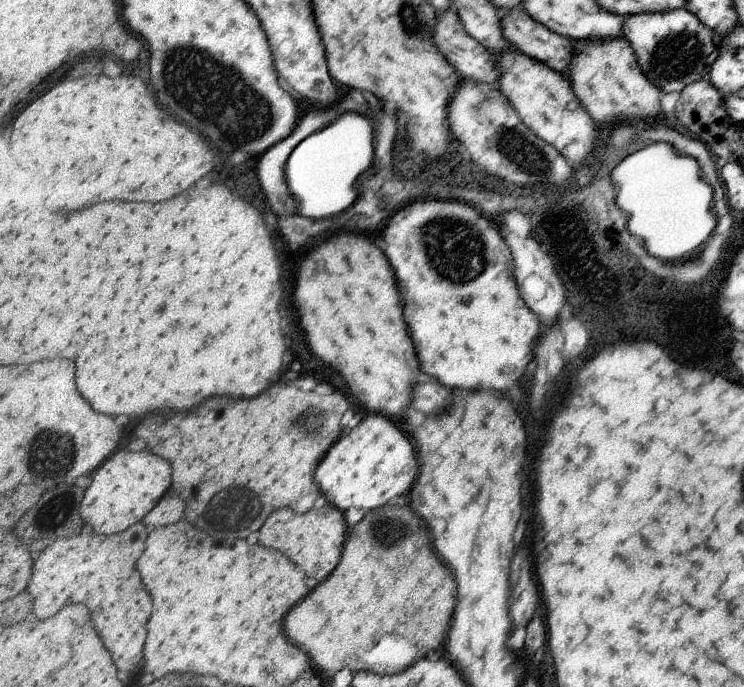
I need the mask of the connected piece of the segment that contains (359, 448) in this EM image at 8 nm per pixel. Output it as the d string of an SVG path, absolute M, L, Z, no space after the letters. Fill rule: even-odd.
M368 416L350 432L343 433L319 462L314 472L315 483L323 495L340 510L376 510L392 498L406 495L418 478L418 458L410 440L384 416Z

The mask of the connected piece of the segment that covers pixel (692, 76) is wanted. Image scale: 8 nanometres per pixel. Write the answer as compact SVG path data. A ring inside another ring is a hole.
M684 7L670 12L630 14L626 18L624 38L635 50L640 70L666 94L682 93L688 85L704 78L723 50L722 36Z

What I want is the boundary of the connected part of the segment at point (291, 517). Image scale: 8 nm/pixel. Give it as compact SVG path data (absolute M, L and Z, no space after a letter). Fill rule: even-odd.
M328 504L316 510L310 509L302 515L287 508L279 508L265 519L260 530L260 544L287 555L310 579L324 580L339 565L346 540L346 523L342 512Z

